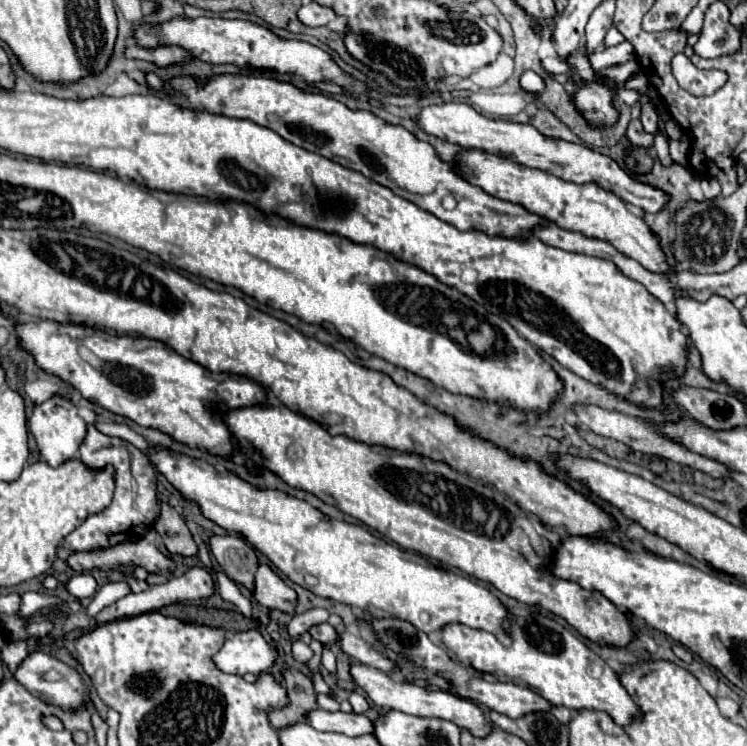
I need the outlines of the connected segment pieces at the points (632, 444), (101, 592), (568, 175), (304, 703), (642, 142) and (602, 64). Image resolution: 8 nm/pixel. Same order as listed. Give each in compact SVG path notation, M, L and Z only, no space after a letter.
M573 404L573 412L575 412L575 416L579 418L579 422L585 424L585 426L587 426L589 430L593 430L595 434L621 440L621 442L625 442L629 448L637 450L637 452L657 454L657 456L663 456L663 458L673 460L673 462L677 462L677 464L685 464L685 466L697 468L697 470L701 470L701 472L705 472L705 474L711 474L711 476L715 476L715 478L725 478L725 476L731 474L723 464L719 464L719 462L715 462L715 460L709 460L709 458L705 458L705 456L701 456L701 454L689 452L689 450L683 448L681 444L663 438L655 428L651 428L651 426L643 424L641 420L637 420L637 418L633 418L633 416L627 416L627 414L623 414L623 412L599 408L599 406L593 406L593 404Z
M109 582L109 584L105 584L103 588L97 590L97 594L93 596L91 604L87 606L89 616L95 616L95 614L101 612L105 606L117 602L119 598L123 598L123 596L127 596L127 594L131 594L131 588L129 588L127 582Z
M447 102L447 104L433 104L419 108L417 124L423 132L437 136L441 140L453 142L463 148L485 148L487 152L497 152L499 156L509 156L511 160L517 160L519 164L541 168L545 172L551 172L555 176L561 176L569 182L595 182L601 184L601 188L609 188L609 192L621 196L621 200L635 204L637 208L645 212L659 212L665 202L669 202L669 196L657 188L651 188L633 176L629 176L615 160L585 148L577 146L565 140L551 140L537 132L531 124L517 124L511 120L493 120L483 114L479 114L471 104L465 102Z
M285 668L281 672L281 676L283 676L281 684L287 688L289 704L285 708L271 708L269 710L269 722L277 730L293 724L297 720L303 720L305 712L317 708L315 690L313 690L309 676L305 676L299 670L289 670L289 668Z
M631 120L629 122L629 126L627 126L627 138L635 146L645 146L645 148L653 146L653 136L643 130L641 120Z
M625 40L625 42L617 44L617 46L593 52L587 60L589 60L593 70L601 70L601 68L611 68L611 66L625 64L629 60L629 56L633 56L633 46Z

